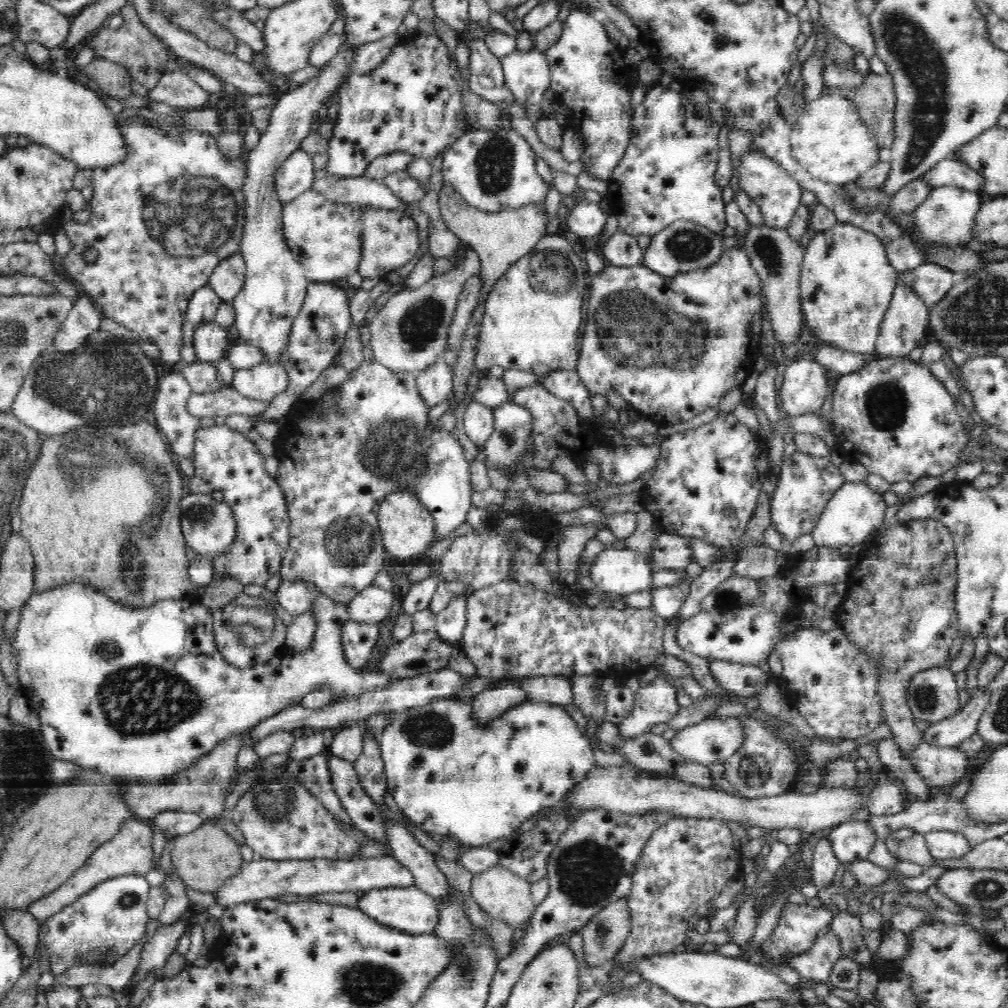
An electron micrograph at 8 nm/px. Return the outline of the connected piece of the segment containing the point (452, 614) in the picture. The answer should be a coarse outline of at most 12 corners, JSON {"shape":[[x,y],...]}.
{"shape":[[466,593],[437,615],[435,631],[458,645],[467,626]]}

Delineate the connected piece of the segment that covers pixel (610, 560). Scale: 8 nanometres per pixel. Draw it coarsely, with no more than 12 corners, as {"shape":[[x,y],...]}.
{"shape":[[604,549],[592,580],[604,592],[652,587],[653,564],[638,550]]}

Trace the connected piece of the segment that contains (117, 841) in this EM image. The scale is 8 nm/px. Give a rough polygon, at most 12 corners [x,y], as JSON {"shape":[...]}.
{"shape":[[120,826],[74,876],[28,910],[42,922],[101,882],[145,876],[153,826]]}

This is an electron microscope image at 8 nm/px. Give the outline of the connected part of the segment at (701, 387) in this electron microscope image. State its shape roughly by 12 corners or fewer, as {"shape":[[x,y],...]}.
{"shape":[[743,242],[670,279],[592,276],[576,368],[656,424],[755,371],[763,284]]}

